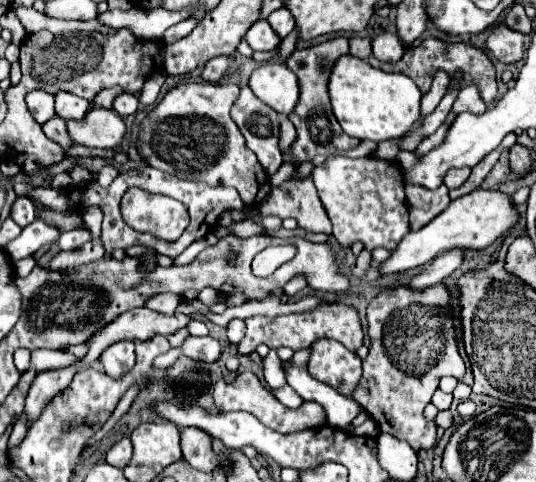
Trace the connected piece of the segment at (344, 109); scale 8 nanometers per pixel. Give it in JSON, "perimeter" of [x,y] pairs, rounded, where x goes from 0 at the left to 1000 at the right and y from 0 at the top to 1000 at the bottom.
{"perimeter":[[[636,114],[614,156],[614,201],[621,234],[651,284],[718,293],[748,284],[782,243],[782,180],[748,151],[718,151],[659,114]]]}

